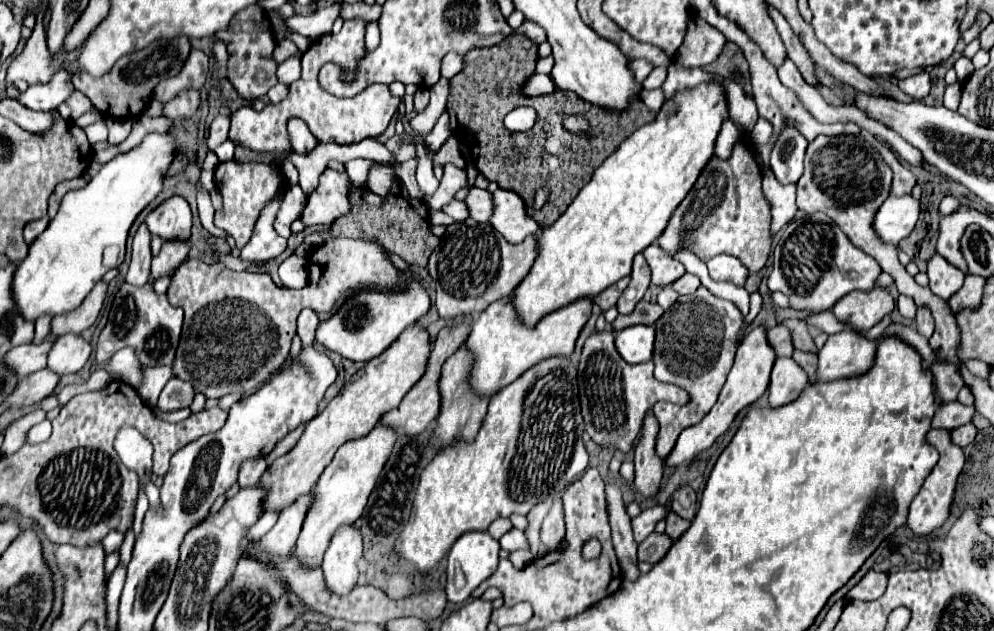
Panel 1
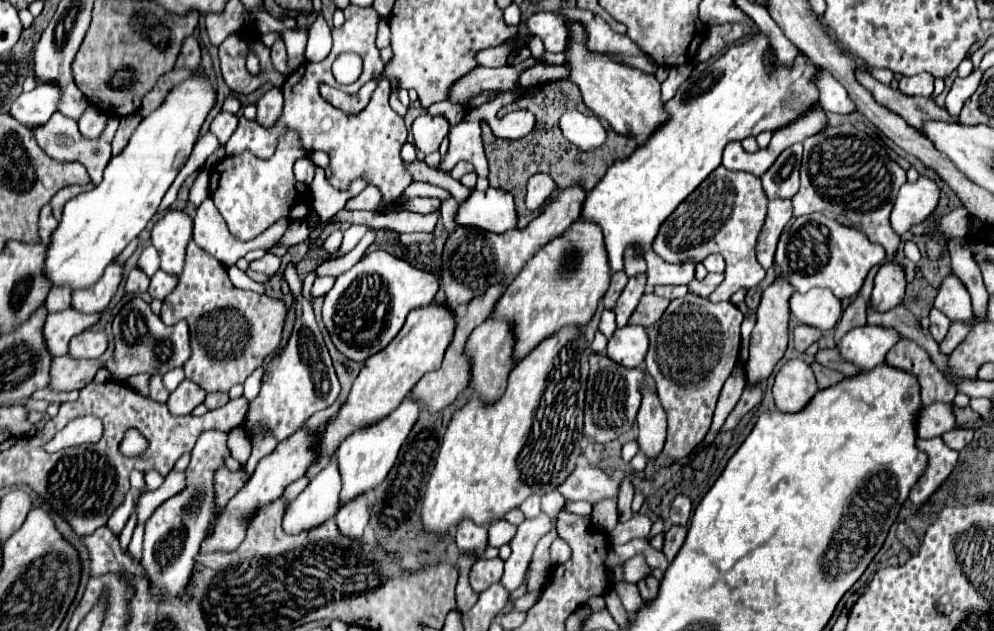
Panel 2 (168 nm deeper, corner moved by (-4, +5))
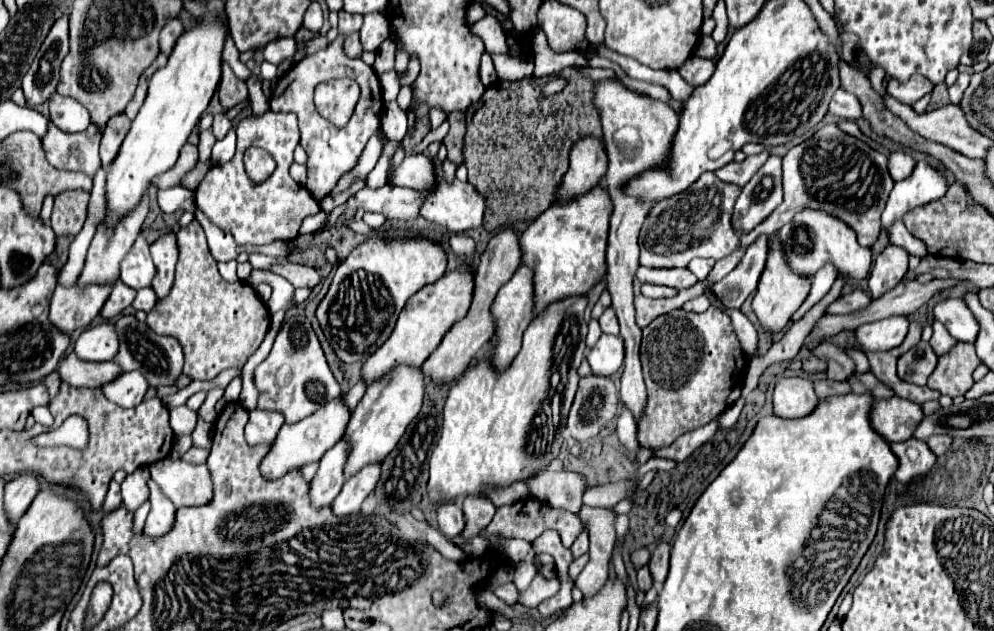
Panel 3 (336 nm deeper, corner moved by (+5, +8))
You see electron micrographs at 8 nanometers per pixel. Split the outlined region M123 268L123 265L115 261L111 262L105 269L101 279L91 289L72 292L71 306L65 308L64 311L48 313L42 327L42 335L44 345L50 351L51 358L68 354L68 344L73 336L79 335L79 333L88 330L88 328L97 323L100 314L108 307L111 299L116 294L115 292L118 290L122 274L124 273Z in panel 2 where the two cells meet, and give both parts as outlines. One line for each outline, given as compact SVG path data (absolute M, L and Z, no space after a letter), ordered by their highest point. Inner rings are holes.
M111 262L91 289L72 292L70 307L87 315L101 314L118 290L123 268L123 265Z
M68 306L64 311L48 313L42 327L44 345L51 358L68 354L69 341L97 323L100 314L87 315Z

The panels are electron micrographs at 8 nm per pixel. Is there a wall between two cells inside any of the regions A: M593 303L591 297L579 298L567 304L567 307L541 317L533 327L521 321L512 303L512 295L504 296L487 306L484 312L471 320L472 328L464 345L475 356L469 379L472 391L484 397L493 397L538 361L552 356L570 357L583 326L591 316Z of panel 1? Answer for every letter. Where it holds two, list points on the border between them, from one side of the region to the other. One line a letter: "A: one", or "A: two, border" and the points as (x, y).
A: one

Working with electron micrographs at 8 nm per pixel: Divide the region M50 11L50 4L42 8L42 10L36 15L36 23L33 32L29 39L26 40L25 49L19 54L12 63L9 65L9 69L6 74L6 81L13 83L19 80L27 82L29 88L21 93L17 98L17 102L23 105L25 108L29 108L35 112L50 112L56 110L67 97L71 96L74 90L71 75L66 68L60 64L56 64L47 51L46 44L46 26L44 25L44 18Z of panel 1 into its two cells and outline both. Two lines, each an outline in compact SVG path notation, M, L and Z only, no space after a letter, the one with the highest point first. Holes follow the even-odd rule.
M50 4L36 15L37 24L26 40L25 49L9 65L6 74L8 83L23 80L30 85L47 84L60 70L61 65L56 64L47 51L44 18L49 11Z
M61 66L47 84L29 85L29 88L17 98L17 102L31 111L52 113L52 110L56 110L67 97L71 96L73 90L69 71Z

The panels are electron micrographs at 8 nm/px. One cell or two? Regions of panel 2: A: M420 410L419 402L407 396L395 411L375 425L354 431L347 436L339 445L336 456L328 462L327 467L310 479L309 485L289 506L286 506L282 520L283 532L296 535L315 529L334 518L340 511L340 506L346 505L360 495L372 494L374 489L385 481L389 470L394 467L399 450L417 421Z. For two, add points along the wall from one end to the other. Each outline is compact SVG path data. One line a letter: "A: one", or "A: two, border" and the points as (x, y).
A: two, border (336, 456), (341, 481), (341, 488), (338, 494), (340, 505)

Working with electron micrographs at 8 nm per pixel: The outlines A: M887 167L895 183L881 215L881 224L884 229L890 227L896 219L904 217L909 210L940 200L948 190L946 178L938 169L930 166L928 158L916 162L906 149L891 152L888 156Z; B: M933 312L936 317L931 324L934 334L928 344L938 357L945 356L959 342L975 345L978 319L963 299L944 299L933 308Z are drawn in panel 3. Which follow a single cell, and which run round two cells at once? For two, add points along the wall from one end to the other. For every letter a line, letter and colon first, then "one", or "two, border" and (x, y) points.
A: two, border (916, 162), (909, 176), (895, 182)
B: two, border (935, 321), (939, 321), (958, 342)

